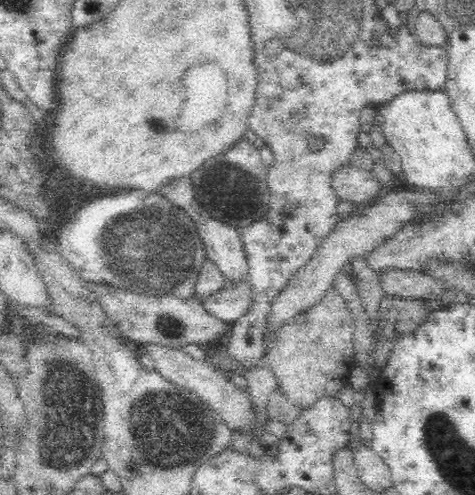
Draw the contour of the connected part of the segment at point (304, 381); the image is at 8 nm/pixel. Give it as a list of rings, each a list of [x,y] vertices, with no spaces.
[[[332,286],[311,313],[291,319],[271,347],[270,367],[286,400],[301,413],[313,410],[323,397],[337,398],[353,366],[354,320],[346,300]]]

